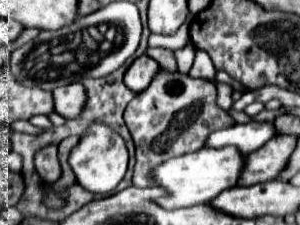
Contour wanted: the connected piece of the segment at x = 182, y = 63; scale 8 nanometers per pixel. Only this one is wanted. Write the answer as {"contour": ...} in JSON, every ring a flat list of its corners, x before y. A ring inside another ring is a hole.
{"contour":[[175,50,173,54,177,58,177,68,181,72,189,72,189,68,193,64,193,50]]}

